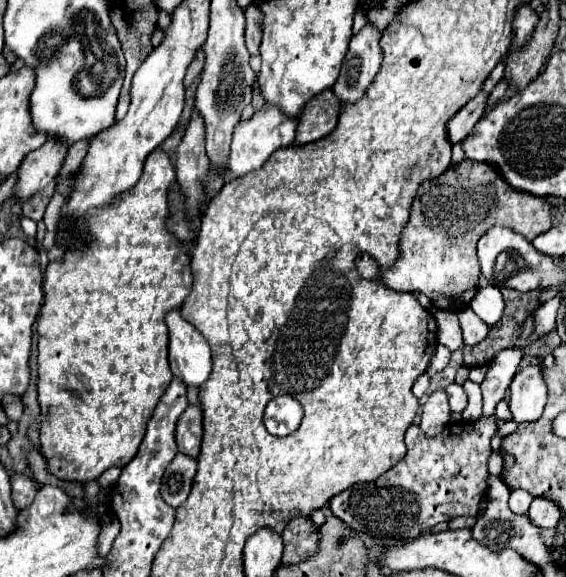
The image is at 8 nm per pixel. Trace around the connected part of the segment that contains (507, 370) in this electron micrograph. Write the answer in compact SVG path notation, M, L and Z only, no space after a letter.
M523 346L507 348L491 360L489 372L487 372L487 376L481 384L481 390L483 390L483 416L493 416L497 402L505 398L505 394L509 390L509 384L511 384L511 378L519 370L519 362L521 362L523 354L525 354Z

